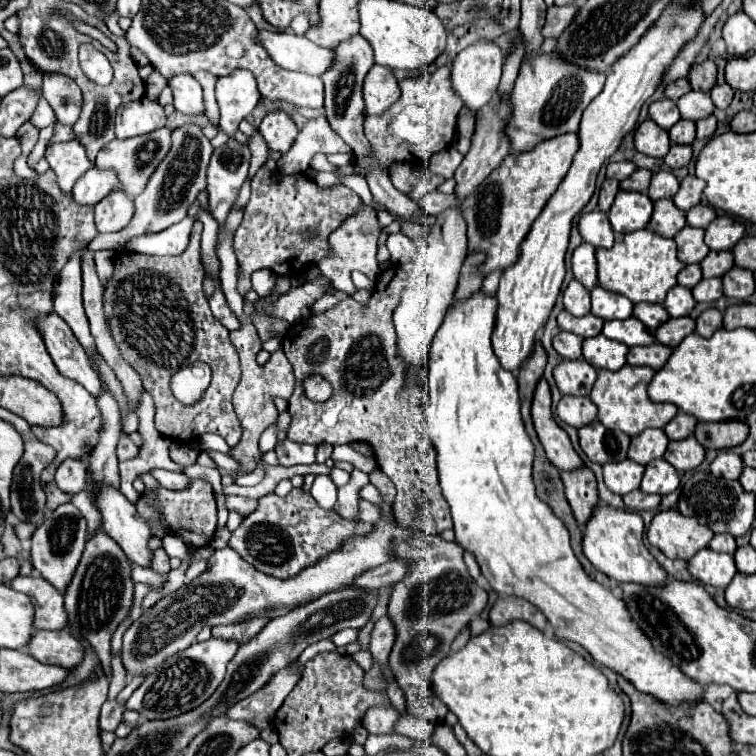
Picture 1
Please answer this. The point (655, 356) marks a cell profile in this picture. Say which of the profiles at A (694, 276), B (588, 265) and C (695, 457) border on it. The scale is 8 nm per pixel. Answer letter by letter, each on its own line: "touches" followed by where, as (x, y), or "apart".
A: apart
B: apart
C: apart

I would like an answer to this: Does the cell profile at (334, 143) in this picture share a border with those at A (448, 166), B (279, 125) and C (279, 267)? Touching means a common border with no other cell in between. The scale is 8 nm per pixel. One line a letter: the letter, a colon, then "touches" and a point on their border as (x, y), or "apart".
A: apart
B: touches (292, 144)
C: touches (289, 174)

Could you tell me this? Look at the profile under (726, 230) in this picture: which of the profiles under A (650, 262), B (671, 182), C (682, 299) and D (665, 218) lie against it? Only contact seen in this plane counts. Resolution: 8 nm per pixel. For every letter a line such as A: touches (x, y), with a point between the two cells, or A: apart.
A: apart
B: apart
C: apart
D: apart

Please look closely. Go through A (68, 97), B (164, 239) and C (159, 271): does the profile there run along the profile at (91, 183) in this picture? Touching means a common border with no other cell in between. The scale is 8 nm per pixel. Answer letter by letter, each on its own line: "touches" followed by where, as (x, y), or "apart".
A: apart
B: apart
C: apart

